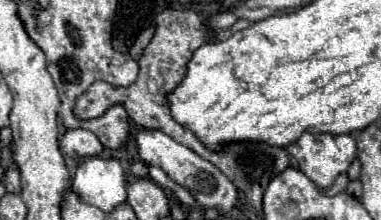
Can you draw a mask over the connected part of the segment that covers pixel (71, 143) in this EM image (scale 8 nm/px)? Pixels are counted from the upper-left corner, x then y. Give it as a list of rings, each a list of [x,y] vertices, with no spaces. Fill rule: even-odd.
[[[68,130],[60,142],[60,150],[66,156],[94,156],[102,152],[100,140],[90,132],[90,130]]]

